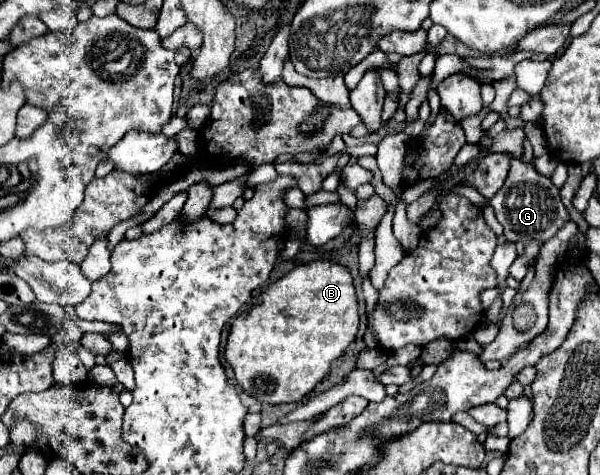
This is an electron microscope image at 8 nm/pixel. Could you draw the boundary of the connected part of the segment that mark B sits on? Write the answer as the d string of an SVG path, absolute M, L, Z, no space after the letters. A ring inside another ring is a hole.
M314 260L296 266L280 280L266 286L254 306L233 319L224 356L234 370L238 384L252 398L264 404L298 402L324 378L332 358L338 358L356 338L358 322L358 302L350 272L336 262Z

